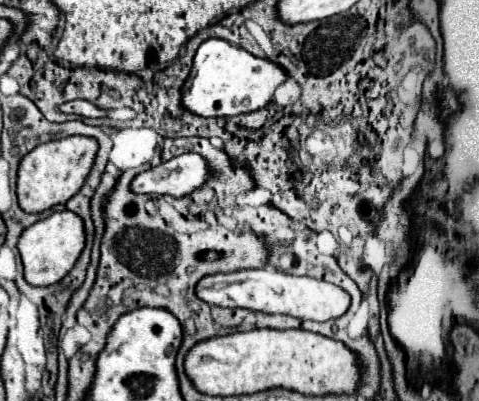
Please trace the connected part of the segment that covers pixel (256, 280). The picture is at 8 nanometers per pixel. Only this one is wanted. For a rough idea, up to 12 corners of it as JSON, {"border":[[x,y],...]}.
{"border":[[275,268],[209,274],[197,298],[223,308],[333,320],[349,294]]}

